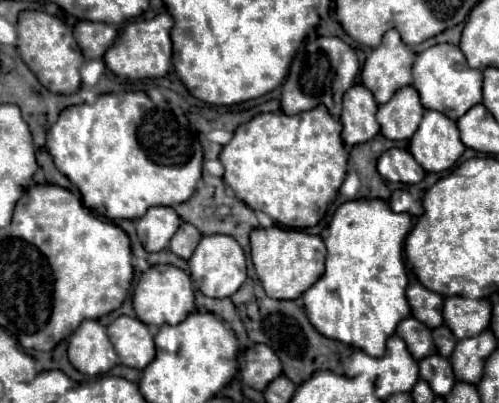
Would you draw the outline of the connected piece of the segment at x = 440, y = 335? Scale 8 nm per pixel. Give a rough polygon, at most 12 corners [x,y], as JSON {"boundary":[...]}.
{"boundary":[[447,326],[433,330],[437,352],[449,358],[455,336]]}

